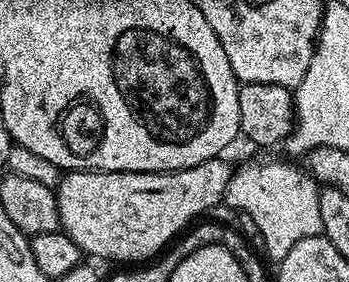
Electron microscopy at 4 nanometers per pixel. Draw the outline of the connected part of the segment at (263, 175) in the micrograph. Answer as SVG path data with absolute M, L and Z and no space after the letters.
M270 161L267 165L246 165L243 169L239 168L230 180L224 201L238 212L249 215L252 223L256 223L258 237L266 240L265 256L271 262L274 260L274 263L281 263L284 255L288 255L288 251L292 251L292 247L296 247L300 239L317 237L322 233L319 190L314 178L306 172L305 168L298 166L297 169L286 161Z

